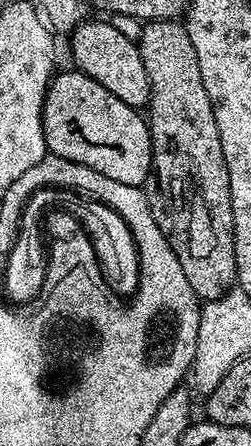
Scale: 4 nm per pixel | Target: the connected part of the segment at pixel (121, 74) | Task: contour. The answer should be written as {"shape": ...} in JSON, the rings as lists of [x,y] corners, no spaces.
{"shape":[[[87,18],[83,23],[74,28],[70,33],[71,56],[75,59],[74,67],[83,72],[93,82],[101,82],[109,94],[117,94],[121,102],[125,102],[130,108],[143,110],[151,103],[151,91],[149,90],[149,74],[145,74],[145,62],[141,62],[141,54],[136,41],[125,38],[121,30],[113,22],[103,18]]]}

